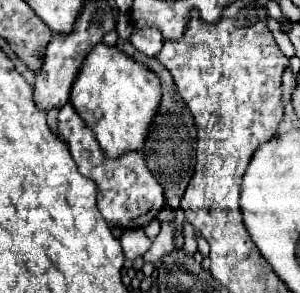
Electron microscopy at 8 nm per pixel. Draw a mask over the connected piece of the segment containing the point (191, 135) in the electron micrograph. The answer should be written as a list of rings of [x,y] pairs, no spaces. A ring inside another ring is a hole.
[[[147,57],[143,59],[143,63],[161,77],[161,89],[163,89],[163,99],[159,105],[159,111],[149,127],[147,139],[145,139],[145,149],[143,149],[143,159],[147,169],[159,179],[159,183],[163,185],[165,191],[165,199],[167,205],[171,207],[179,207],[179,201],[189,185],[189,177],[193,175],[193,167],[195,167],[195,145],[197,145],[197,131],[195,131],[195,123],[193,123],[193,115],[187,109],[185,101],[181,99],[181,95],[175,89],[173,77],[171,73],[155,59],[155,57]]]

